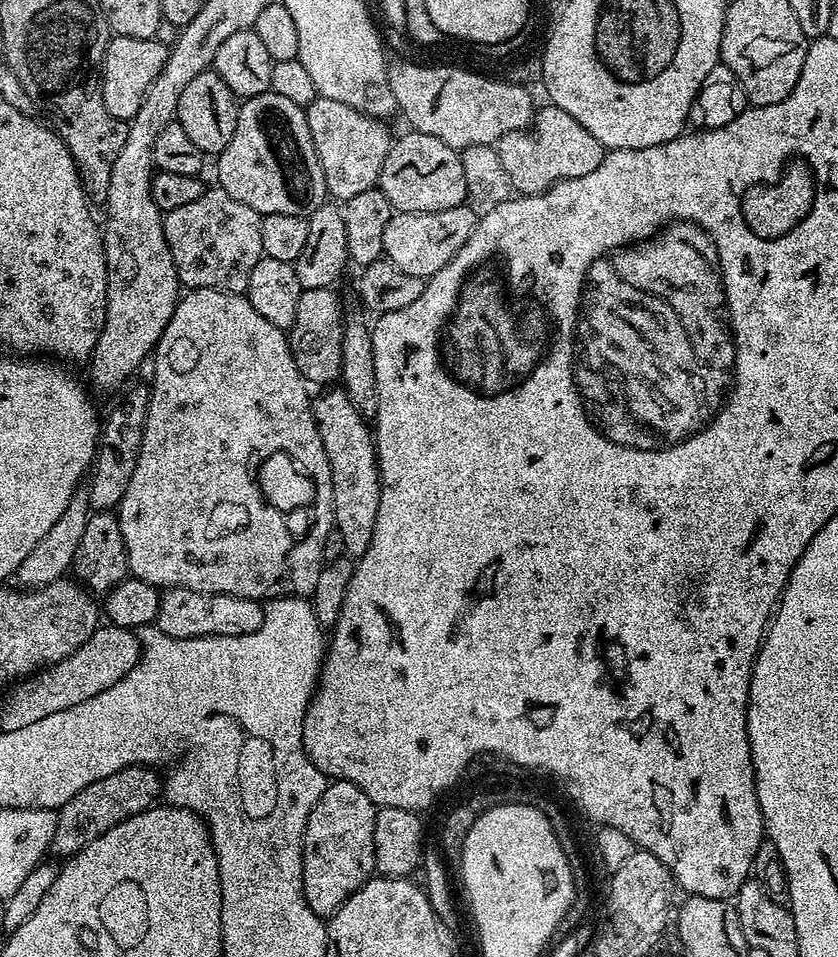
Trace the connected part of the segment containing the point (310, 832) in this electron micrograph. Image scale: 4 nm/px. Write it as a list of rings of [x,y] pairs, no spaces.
[[[332,780],[310,810],[302,846],[304,897],[322,918],[331,917],[376,872],[374,818],[377,805],[354,782]]]

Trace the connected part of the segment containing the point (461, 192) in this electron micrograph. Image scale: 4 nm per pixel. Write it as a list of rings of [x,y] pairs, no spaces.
[[[408,130],[404,137],[393,139],[392,148],[386,154],[384,165],[380,168],[378,186],[382,194],[390,202],[390,206],[397,212],[433,212],[434,210],[450,210],[469,199],[466,190],[466,178],[462,171],[462,158],[457,149],[446,146],[442,138],[434,138],[430,134],[422,134],[415,130]]]

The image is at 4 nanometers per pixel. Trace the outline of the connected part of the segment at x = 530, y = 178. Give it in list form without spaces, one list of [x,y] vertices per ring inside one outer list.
[[[551,102],[545,105],[541,112],[539,109],[535,113],[530,130],[507,132],[494,145],[512,183],[513,193],[522,196],[537,196],[558,182],[582,178],[582,174],[595,170],[606,155],[604,145],[590,134],[590,130],[586,130],[586,126],[582,126],[582,122],[578,122],[578,118],[570,118],[566,110]]]

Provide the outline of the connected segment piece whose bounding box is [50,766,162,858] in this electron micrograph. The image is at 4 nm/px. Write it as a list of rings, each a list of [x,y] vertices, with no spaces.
[[[152,766],[124,768],[121,772],[106,774],[106,778],[98,778],[86,786],[86,790],[78,790],[70,802],[66,802],[56,812],[54,838],[50,849],[51,855],[67,858],[78,854],[94,838],[102,838],[106,830],[118,826],[118,822],[129,820],[134,814],[144,812],[153,807],[161,799],[162,780]]]

